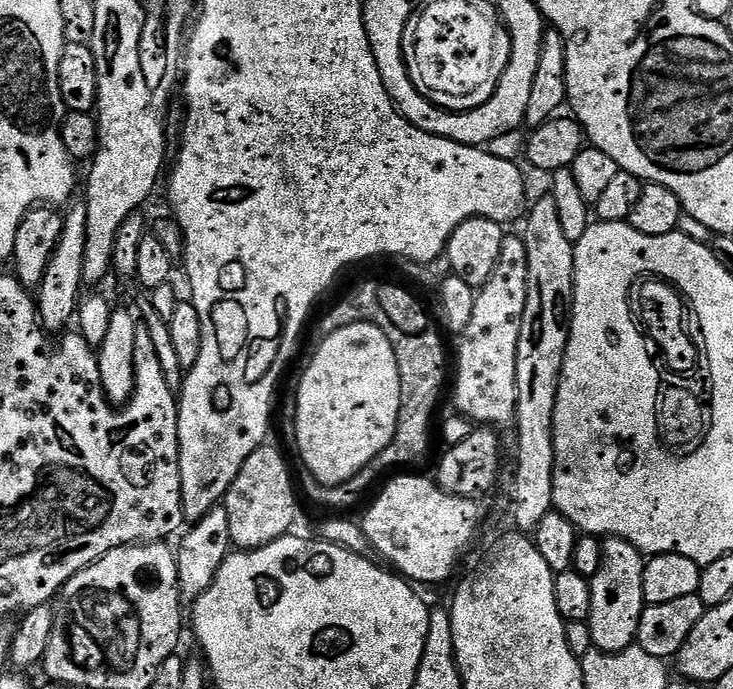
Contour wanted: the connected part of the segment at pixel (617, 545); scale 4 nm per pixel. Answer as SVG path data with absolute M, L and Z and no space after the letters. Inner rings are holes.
M608 538L603 541L604 561L598 574L590 577L592 601L587 620L592 635L593 649L602 652L621 652L633 647L640 615L646 607L642 594L642 574L646 557L630 542Z

